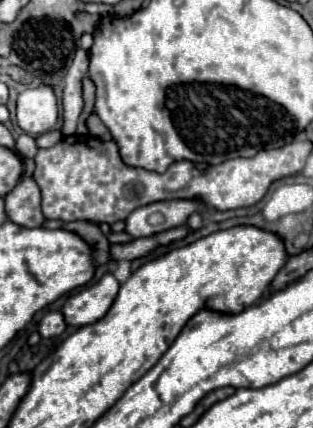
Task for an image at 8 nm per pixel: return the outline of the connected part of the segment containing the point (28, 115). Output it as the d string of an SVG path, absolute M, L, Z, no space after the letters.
M52 87L26 89L16 99L18 127L28 135L42 135L56 125L58 109Z

